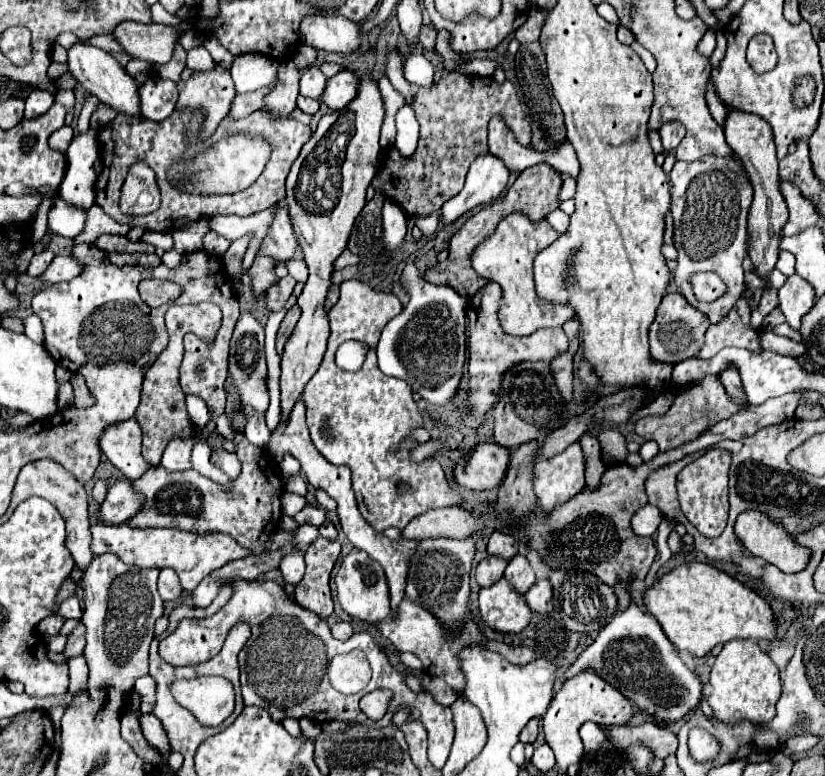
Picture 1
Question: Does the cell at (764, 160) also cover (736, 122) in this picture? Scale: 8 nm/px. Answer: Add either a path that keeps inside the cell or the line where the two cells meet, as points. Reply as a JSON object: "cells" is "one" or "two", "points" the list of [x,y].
{"cells":"one","points":[[749,142]]}

